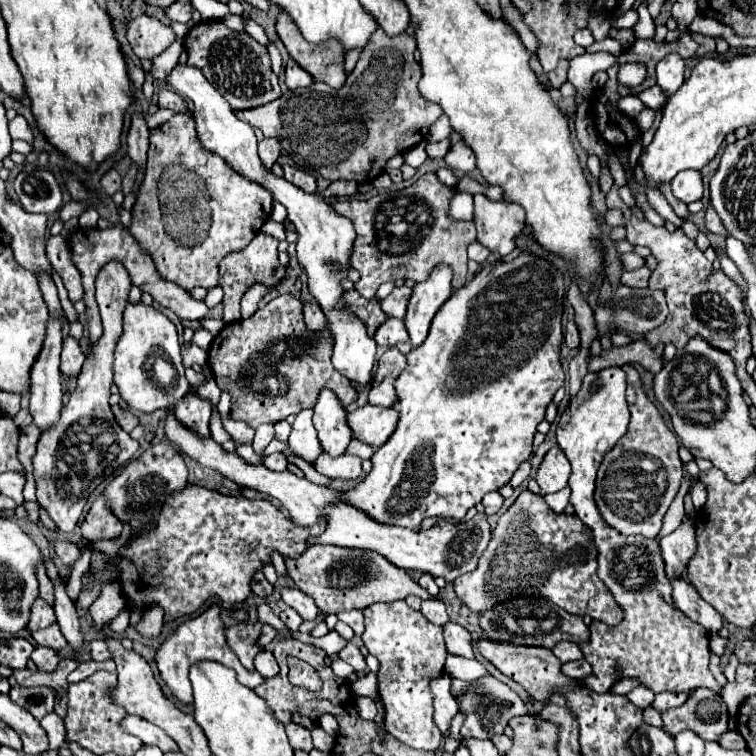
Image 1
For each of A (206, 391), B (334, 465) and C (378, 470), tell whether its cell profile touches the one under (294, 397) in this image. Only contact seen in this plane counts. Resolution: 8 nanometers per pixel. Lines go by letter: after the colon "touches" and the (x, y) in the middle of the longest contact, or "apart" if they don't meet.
A: touches (215, 380)
B: apart
C: apart

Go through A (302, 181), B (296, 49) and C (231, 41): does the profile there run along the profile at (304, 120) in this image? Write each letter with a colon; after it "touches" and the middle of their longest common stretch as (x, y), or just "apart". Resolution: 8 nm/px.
A: touches (304, 169)
B: touches (330, 85)
C: touches (259, 105)

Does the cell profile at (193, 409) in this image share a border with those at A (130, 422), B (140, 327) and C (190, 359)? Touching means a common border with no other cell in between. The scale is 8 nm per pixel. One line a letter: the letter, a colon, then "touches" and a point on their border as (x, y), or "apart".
A: apart
B: touches (181, 398)
C: apart

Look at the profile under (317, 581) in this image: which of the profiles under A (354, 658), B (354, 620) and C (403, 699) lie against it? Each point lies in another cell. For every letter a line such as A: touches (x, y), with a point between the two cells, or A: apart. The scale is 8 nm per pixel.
A: apart
B: touches (350, 609)
C: touches (383, 602)

